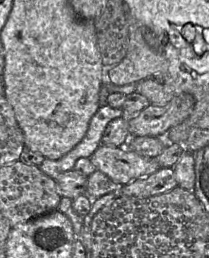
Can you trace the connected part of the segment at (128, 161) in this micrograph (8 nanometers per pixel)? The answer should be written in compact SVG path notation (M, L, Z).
M101 145L90 157L97 170L118 185L149 176L161 167L156 159L142 156L126 147Z

